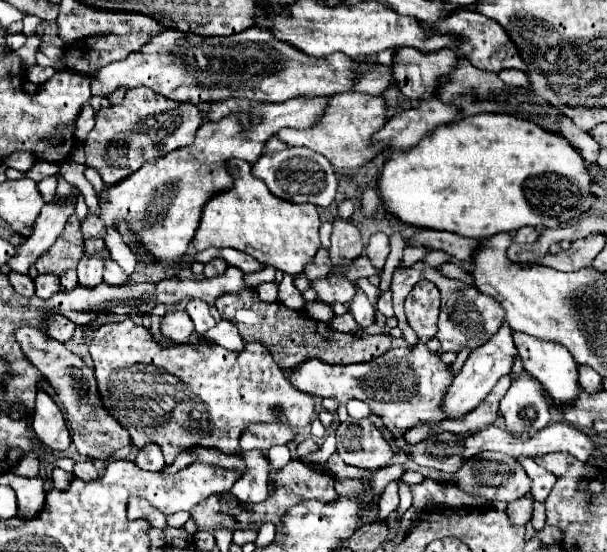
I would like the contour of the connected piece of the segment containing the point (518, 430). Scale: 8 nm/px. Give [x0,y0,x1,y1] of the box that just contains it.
[500,372,550,434]

